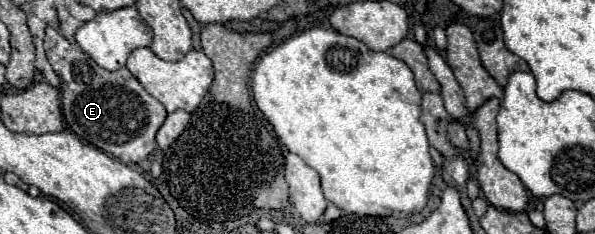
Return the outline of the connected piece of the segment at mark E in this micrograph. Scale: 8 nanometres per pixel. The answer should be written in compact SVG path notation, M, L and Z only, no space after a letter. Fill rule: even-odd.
M46 28L44 48L54 72L60 76L62 112L72 132L124 164L144 160L156 148L154 136L166 118L166 108L142 88L128 68L116 72L100 68L78 44L68 42L52 28Z

